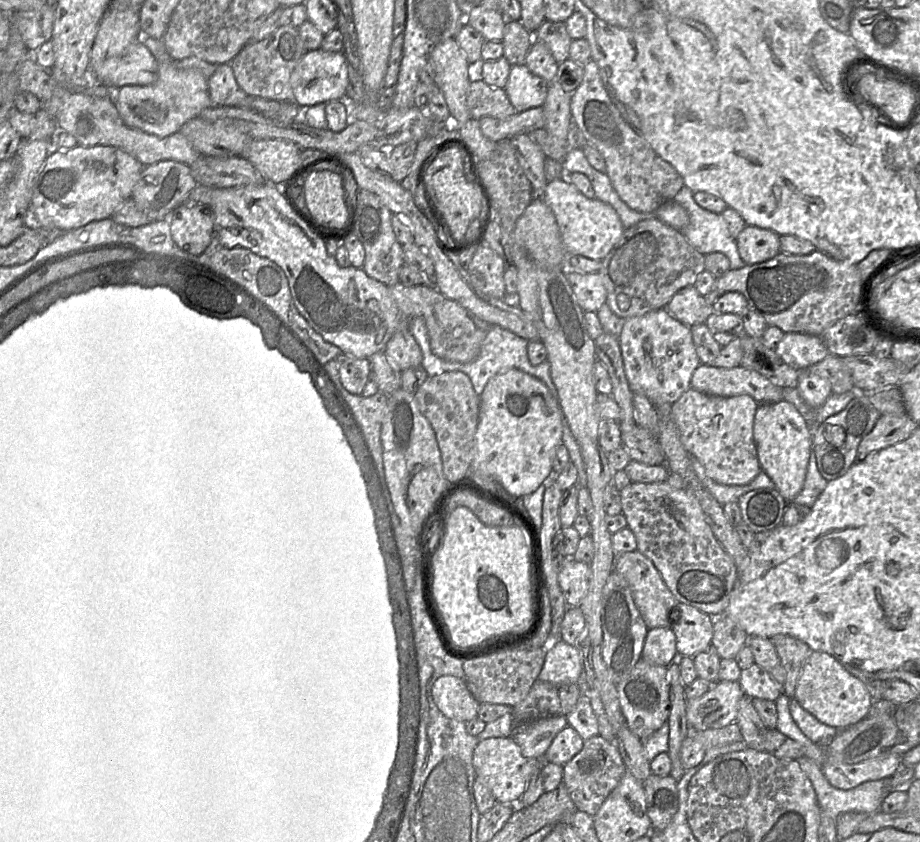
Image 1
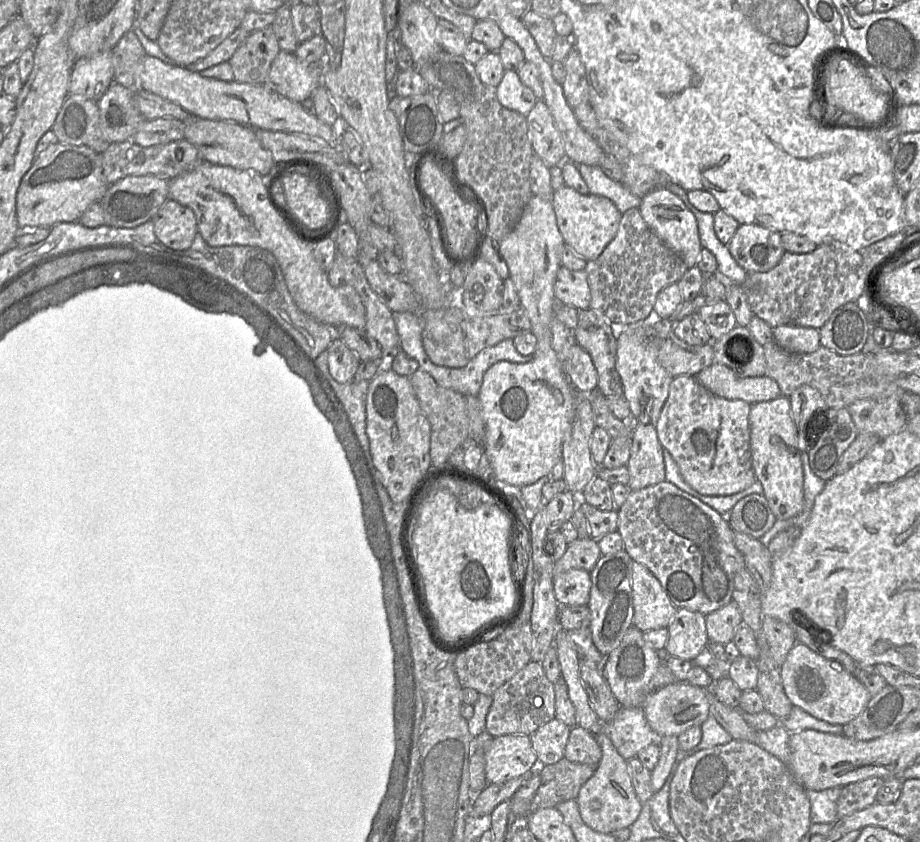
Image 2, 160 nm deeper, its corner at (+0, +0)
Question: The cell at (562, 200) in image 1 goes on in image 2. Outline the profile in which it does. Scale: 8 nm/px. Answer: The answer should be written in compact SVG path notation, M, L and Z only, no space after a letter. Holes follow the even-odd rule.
M566 185L553 192L551 201L565 244L586 261L598 258L616 236L619 228L622 214L615 204L600 195L582 195Z

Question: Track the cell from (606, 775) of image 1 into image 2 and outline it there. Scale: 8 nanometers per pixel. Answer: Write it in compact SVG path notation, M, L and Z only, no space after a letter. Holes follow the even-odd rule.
M578 726L571 728L564 754L570 762L588 764L594 768L602 758L602 750L595 736Z

